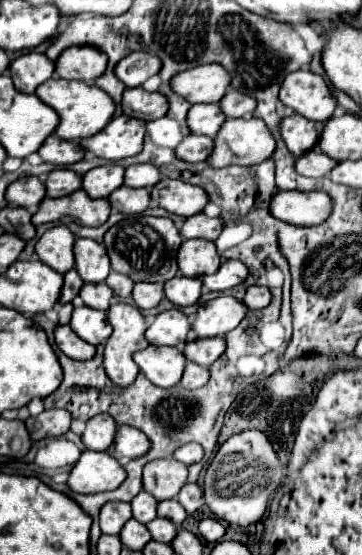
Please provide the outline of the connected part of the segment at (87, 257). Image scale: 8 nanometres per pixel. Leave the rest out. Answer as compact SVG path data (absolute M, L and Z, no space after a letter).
M77 238L73 252L75 252L75 270L85 282L103 282L107 278L111 266L103 244L91 238Z

